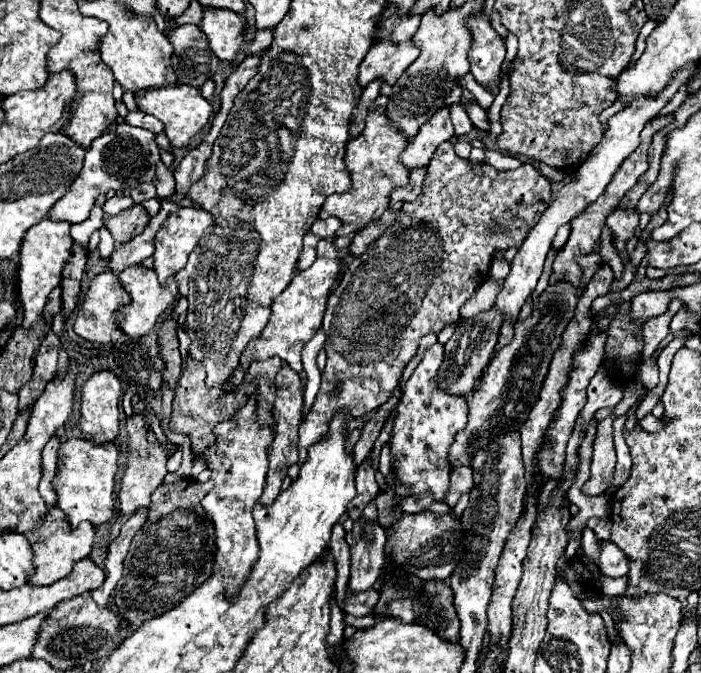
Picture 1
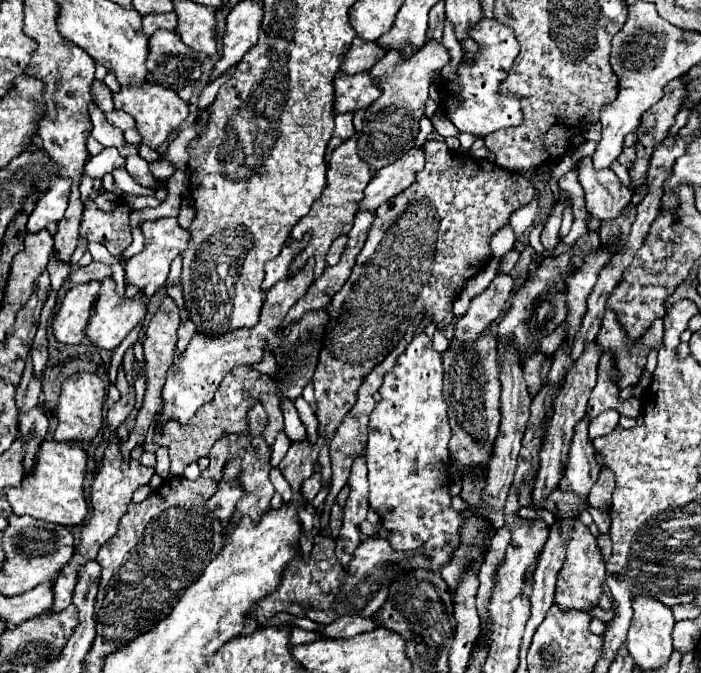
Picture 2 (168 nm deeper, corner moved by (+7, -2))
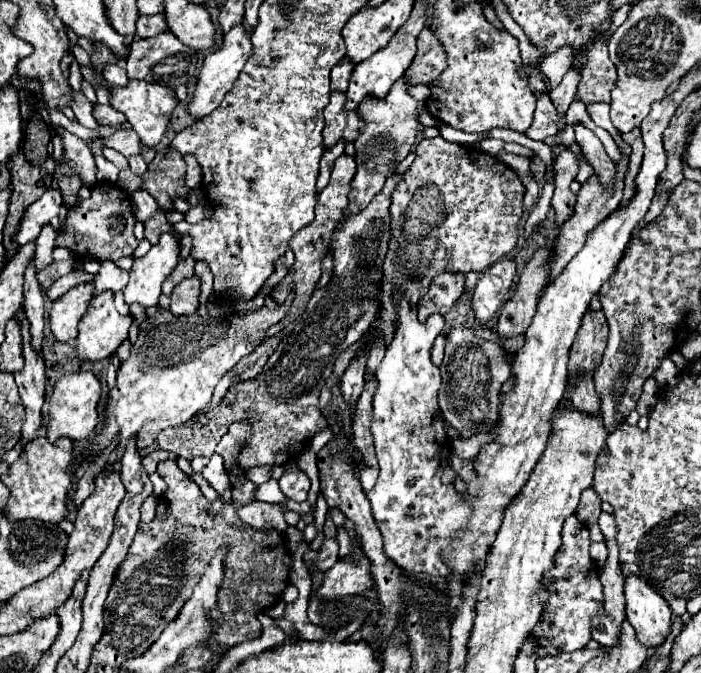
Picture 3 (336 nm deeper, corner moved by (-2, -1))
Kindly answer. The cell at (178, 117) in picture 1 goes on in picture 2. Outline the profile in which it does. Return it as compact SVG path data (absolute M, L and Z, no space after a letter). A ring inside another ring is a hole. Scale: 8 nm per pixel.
M147 83L147 85L141 85L141 87L125 85L125 87L121 87L121 91L117 95L113 95L113 101L115 101L115 109L121 109L121 111L129 113L131 117L135 117L137 129L143 137L143 143L149 145L151 149L157 149L161 143L165 143L167 137L189 115L189 105L173 89L165 89L165 87L153 85L153 83Z

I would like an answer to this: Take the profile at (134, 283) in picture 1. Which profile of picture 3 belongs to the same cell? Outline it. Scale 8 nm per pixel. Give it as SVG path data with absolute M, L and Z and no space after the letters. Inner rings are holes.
M110 290L94 296L78 324L74 346L78 360L98 362L114 354L116 348L128 338L130 324L130 316L120 316L116 312Z

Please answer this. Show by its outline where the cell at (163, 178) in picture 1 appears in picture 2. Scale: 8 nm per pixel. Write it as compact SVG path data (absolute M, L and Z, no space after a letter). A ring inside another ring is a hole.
M131 155L131 157L127 159L125 169L129 171L129 175L131 175L139 185L143 185L143 187L147 187L147 189L157 189L159 181L153 177L153 173L149 173L149 163L147 163L143 157Z

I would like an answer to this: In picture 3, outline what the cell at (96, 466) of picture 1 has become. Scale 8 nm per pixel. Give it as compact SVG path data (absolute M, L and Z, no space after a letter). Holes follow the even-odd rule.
M34 438L28 442L20 454L20 458L10 464L10 472L2 476L2 482L10 490L10 500L4 516L8 520L42 520L42 522L60 522L66 518L66 502L68 502L68 486L72 484L72 474L68 474L68 466L72 462L72 442L62 438L56 442L48 442L46 438Z

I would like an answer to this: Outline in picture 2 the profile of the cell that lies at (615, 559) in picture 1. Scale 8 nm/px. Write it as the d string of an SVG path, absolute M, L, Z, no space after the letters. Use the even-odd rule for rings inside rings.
M573 521L573 539L567 543L567 557L559 571L557 579L557 597L555 603L561 609L581 609L585 611L589 605L597 605L599 597L603 595L603 583L605 583L605 559L597 545L597 539L591 535L589 527Z

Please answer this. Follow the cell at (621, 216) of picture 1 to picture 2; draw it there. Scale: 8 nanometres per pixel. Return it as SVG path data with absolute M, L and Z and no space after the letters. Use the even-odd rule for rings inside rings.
M585 157L579 167L579 183L585 189L585 201L587 201L587 211L597 217L597 219L615 219L623 213L623 209L631 203L633 193L619 181L619 177L611 169L593 169L591 157Z

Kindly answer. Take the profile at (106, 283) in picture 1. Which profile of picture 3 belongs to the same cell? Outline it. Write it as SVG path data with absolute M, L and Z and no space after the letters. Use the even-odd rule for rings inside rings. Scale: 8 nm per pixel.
M78 284L70 288L64 296L54 300L50 310L50 330L58 342L74 344L78 334L78 322L84 316L92 294L92 284Z

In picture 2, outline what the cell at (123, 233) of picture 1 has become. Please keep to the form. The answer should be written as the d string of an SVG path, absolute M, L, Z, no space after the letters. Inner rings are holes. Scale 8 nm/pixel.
M87 199L81 219L81 235L89 243L103 243L109 249L109 253L117 257L131 243L129 213L131 207L125 203L119 203L111 213L105 213L91 199Z

